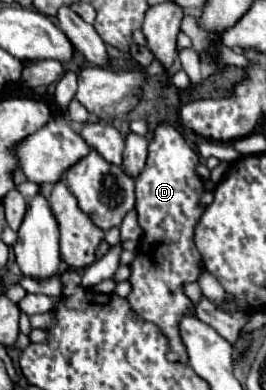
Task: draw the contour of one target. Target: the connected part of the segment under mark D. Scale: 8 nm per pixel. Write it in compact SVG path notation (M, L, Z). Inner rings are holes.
M166 121L156 125L148 145L146 167L136 179L136 213L144 233L136 257L130 263L128 281L132 291L126 297L134 315L154 323L168 337L168 359L172 363L186 365L188 355L178 331L178 323L182 321L182 315L196 315L196 307L184 293L184 285L196 283L204 271L202 257L194 247L194 227L202 217L202 211L206 211L200 201L204 183L196 173L198 163L198 153L184 141L178 129Z

